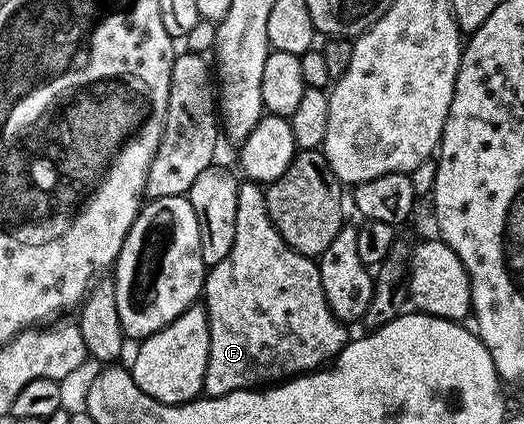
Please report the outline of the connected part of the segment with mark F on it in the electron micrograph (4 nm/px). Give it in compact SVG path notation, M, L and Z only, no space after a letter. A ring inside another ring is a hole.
M255 182L241 183L238 190L238 218L234 218L234 246L230 246L230 254L226 254L226 258L222 258L222 262L213 264L207 269L204 277L202 303L208 310L208 325L210 326L210 354L208 355L206 378L204 379L204 392L208 396L225 396L243 388L259 389L261 386L271 386L277 382L290 380L294 374L311 372L335 360L336 355L348 345L350 339L349 329L344 321L339 320L333 314L326 302L326 294L322 290L319 263L311 256L298 254L298 250L291 248L282 238L282 234L278 234L274 222L270 222L268 217L264 194L265 189Z

